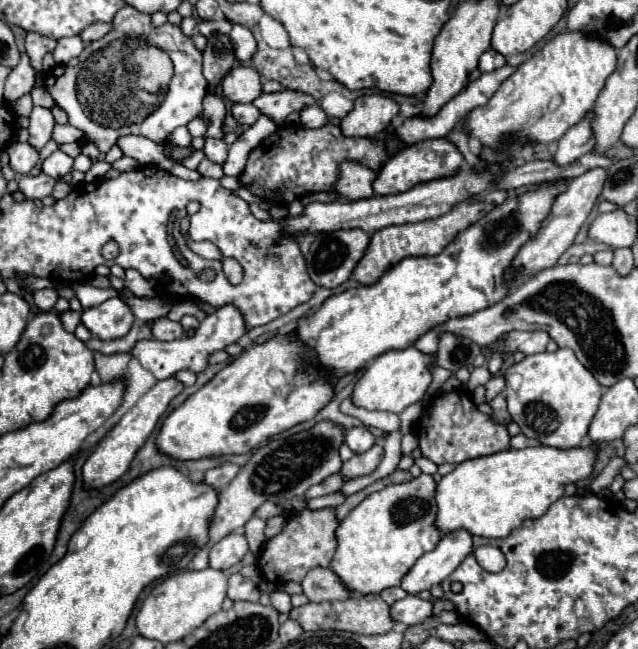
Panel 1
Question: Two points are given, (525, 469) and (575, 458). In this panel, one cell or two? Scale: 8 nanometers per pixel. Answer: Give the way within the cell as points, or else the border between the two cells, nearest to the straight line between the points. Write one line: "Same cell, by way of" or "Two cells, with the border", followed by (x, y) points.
Same cell, by way of (533, 464), (541, 468)

